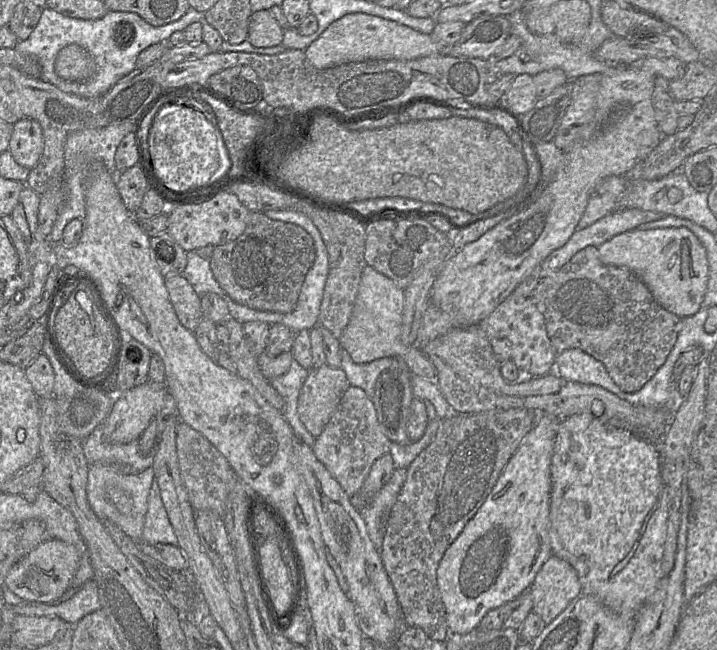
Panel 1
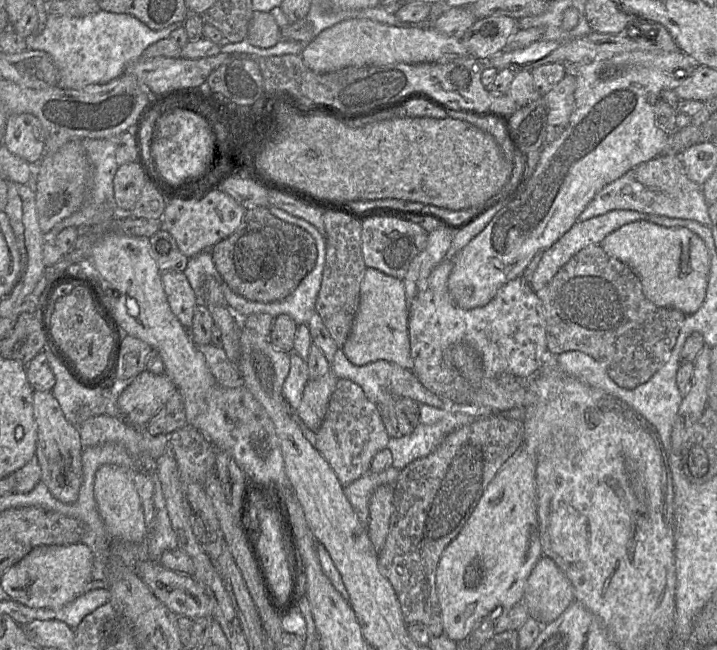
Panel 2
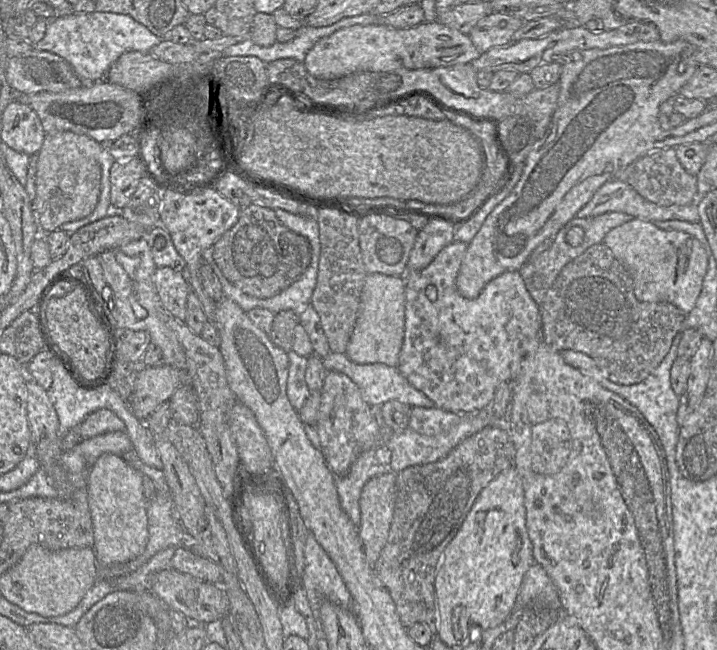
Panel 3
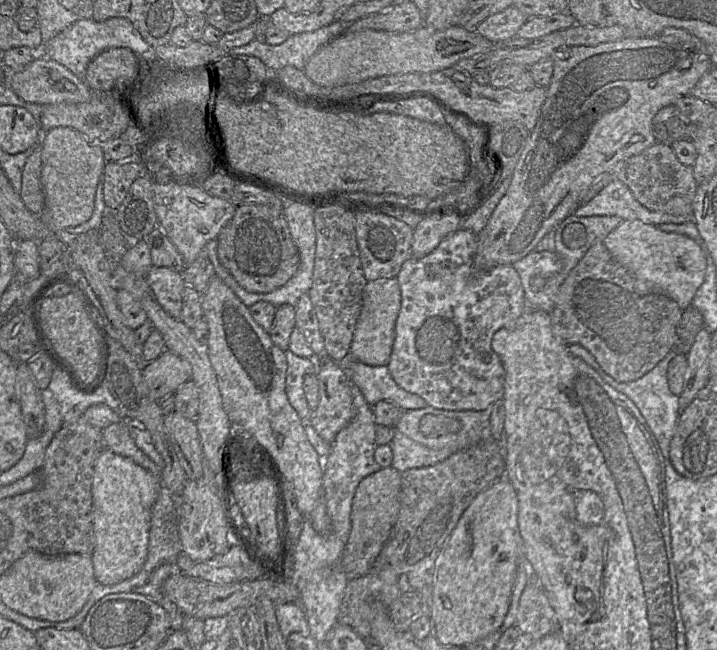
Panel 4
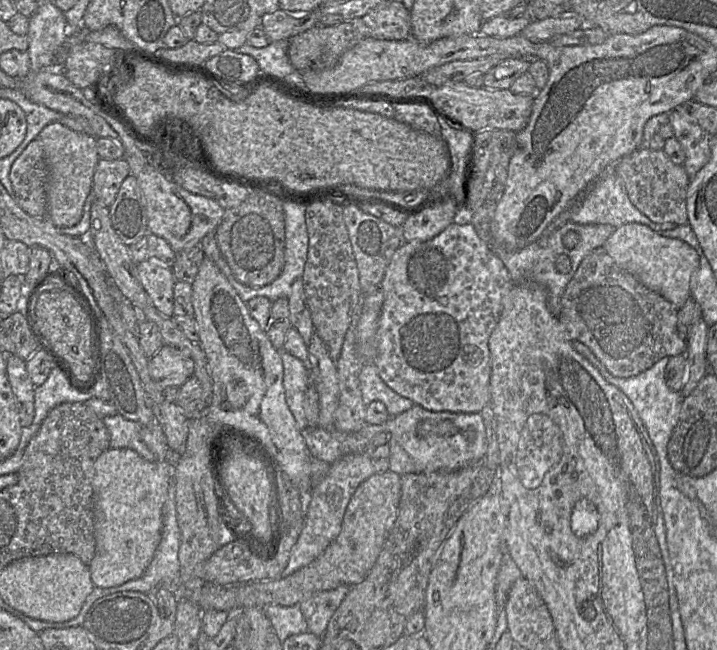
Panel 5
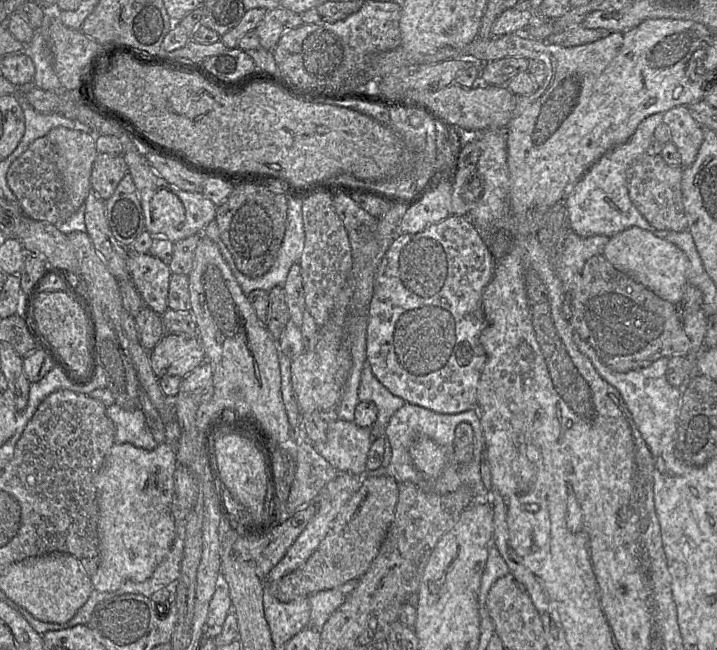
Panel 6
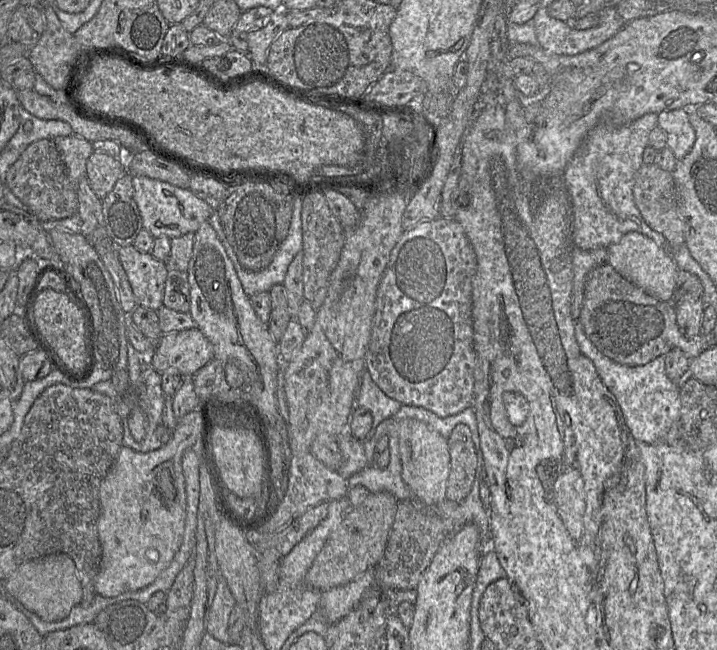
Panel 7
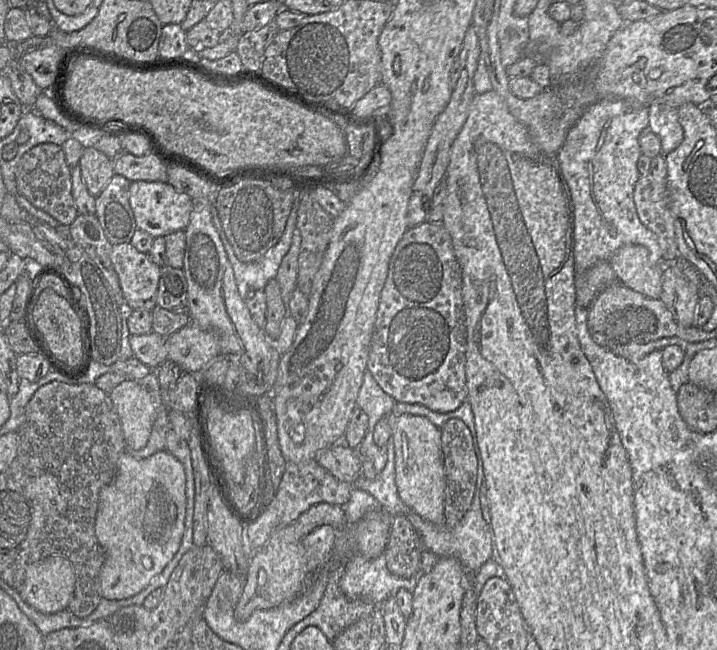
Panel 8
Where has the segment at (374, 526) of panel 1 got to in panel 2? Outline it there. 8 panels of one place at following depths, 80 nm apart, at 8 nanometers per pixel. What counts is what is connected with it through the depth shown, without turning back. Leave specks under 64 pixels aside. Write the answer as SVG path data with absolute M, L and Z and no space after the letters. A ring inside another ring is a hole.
M392 466L380 473L374 473L368 470L357 480L343 487L344 495L364 527L368 527L369 500L373 492L383 484L394 485L399 477L400 471Z

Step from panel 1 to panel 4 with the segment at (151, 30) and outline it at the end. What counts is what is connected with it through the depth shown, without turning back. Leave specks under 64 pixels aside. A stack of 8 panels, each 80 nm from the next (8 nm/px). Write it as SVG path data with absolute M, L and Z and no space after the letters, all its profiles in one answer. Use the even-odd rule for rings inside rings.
M113 17L104 21L95 21L92 18L79 18L72 25L50 39L47 43L42 44L41 38L41 49L37 55L55 60L72 71L77 77L84 79L89 63L97 55L106 49L120 47L129 48L138 56L151 55L152 52L151 46L143 39L138 30L135 29L132 23L126 18Z

